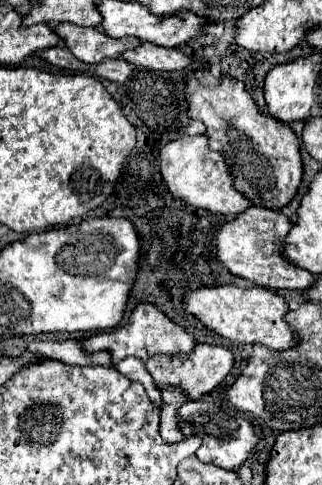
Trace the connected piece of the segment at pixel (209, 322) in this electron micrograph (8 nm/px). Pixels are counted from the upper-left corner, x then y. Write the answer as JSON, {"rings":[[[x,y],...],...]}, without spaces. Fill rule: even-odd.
{"rings":[[[215,286],[215,288],[199,288],[185,294],[183,308],[195,314],[207,328],[215,330],[227,340],[241,344],[263,344],[271,350],[293,348],[299,340],[297,334],[285,322],[285,314],[289,312],[287,302],[265,288],[239,288],[239,286]]]}

